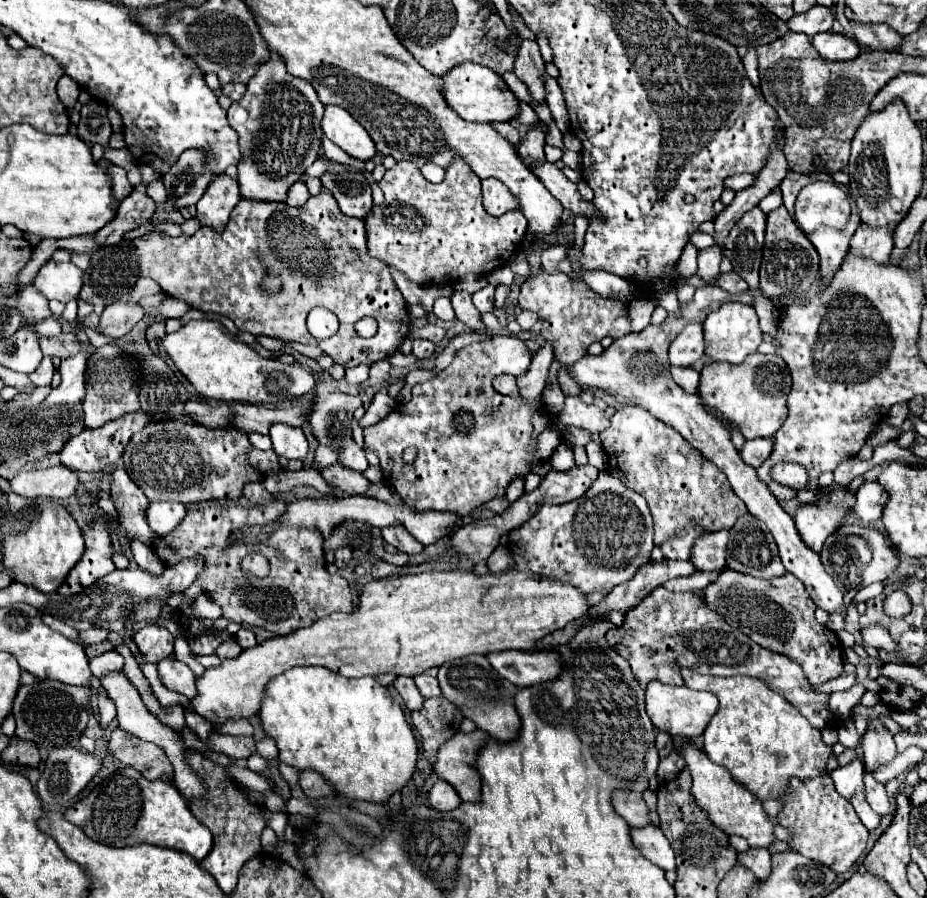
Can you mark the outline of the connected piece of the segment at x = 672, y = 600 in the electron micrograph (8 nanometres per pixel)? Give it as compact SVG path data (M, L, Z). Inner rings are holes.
M658 586L626 614L620 628L608 630L606 642L610 644L610 648L618 650L622 658L628 660L632 674L634 678L638 678L638 684L642 688L646 688L646 684L652 680L664 684L664 672L678 672L680 668L690 668L698 674L712 676L740 674L758 678L766 682L768 688L788 698L800 710L800 714L812 722L814 728L822 730L834 724L834 718L826 706L828 696L812 692L808 678L796 662L752 642L746 634L726 624L720 614L710 610L704 600L692 592L668 592L664 586ZM664 666L668 666L668 670L664 670Z

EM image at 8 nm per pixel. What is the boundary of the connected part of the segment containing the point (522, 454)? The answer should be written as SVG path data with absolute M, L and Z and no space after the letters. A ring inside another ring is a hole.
M496 334L486 342L474 342L462 348L452 364L442 370L434 380L412 386L412 400L406 404L398 404L384 420L374 426L364 428L364 448L370 448L380 458L380 468L384 472L384 482L396 490L396 494L414 510L450 510L460 516L470 514L476 506L486 504L492 498L504 496L510 480L514 476L526 476L534 462L546 462L556 446L562 442L560 428L578 426L588 432L600 434L610 426L604 410L598 406L588 406L580 400L580 396L566 396L564 410L556 416L550 416L550 426L538 436L536 450L530 452L532 442L532 414L534 410L522 398L502 396L492 388L492 378L498 374L522 376L530 366L532 354L526 348L526 342L518 336ZM408 446L418 448L418 456L412 464L402 460L402 452Z

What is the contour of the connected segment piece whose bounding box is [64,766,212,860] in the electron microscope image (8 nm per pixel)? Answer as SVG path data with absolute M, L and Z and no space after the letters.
M130 766L102 780L86 798L70 806L64 812L64 818L82 828L88 838L106 846L124 848L146 842L186 852L196 860L202 860L212 850L210 830L192 816L188 802L180 796L178 788L162 780L150 782Z

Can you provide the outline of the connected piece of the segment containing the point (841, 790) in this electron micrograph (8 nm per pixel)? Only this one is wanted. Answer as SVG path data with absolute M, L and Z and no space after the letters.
M860 760L850 762L848 766L840 766L834 772L830 772L830 778L834 780L834 788L840 796L844 796L856 810L862 824L872 832L880 824L880 816L870 808L864 796L864 764Z

